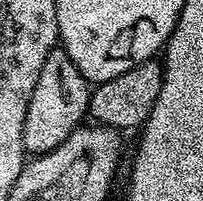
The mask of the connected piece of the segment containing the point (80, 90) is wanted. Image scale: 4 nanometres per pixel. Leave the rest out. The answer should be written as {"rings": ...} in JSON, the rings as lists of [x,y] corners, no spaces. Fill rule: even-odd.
{"rings":[[[53,48],[46,56],[46,64],[38,72],[38,84],[26,108],[26,118],[22,124],[22,144],[29,155],[36,156],[50,152],[66,140],[85,121],[88,112],[90,84],[75,68],[66,67],[66,55],[63,49]]]}

